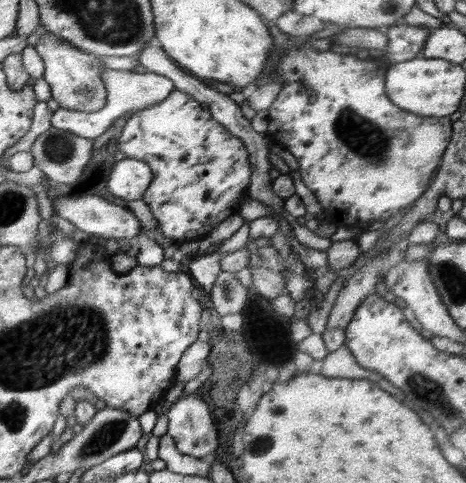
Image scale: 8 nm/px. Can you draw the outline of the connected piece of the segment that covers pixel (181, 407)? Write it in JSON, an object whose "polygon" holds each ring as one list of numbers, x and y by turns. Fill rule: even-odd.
{"polygon":[[191,393,173,403,169,408,168,418,166,433,173,437,175,447,177,447,181,453,202,458,211,452,215,452,218,446,218,432,211,419,210,408,203,403,203,399,201,399,199,393]]}

